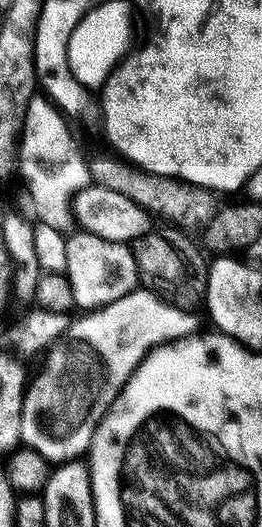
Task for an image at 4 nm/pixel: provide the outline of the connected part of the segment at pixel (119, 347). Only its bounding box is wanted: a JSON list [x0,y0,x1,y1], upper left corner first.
[21,288,198,464]

